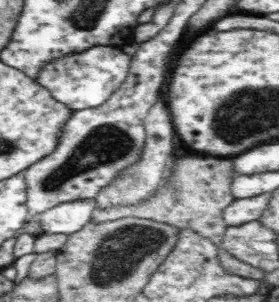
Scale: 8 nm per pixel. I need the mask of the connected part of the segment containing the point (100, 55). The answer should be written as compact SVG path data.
M94 46L82 54L71 54L46 63L39 71L38 85L50 91L54 99L67 108L78 111L105 103L110 95L121 88L128 77L132 56L116 47Z

